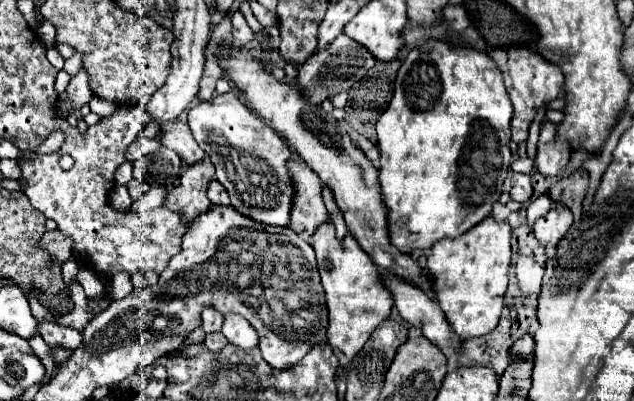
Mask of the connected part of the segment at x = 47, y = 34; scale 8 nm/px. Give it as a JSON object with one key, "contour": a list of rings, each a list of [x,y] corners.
{"contour":[[[48,20],[40,25],[40,29],[38,29],[38,34],[46,49],[49,49],[56,44],[56,29]]]}

